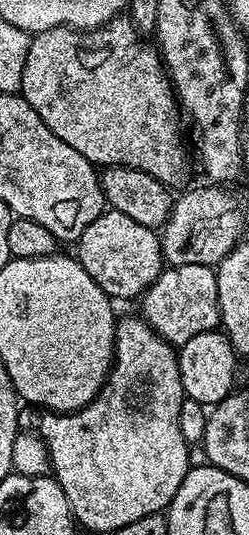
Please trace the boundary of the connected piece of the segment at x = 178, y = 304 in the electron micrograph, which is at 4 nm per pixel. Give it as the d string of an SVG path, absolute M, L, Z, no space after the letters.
M169 266L140 297L140 315L168 344L191 342L195 334L214 331L221 324L217 273L207 266Z

